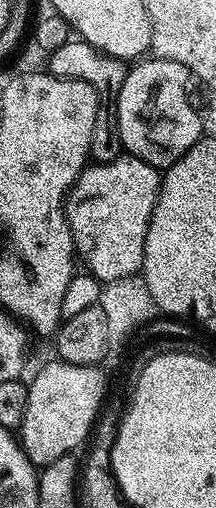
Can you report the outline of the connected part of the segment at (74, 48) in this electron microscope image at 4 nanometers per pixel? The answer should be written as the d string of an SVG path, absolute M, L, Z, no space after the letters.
M70 38L60 49L50 53L46 60L45 68L51 75L89 82L89 86L93 86L93 90L99 95L99 113L95 123L95 139L90 159L96 164L112 164L118 156L124 155L121 126L117 122L117 102L121 94L121 86L125 86L128 65L116 56L110 56L109 53L94 48L88 40L82 38Z

